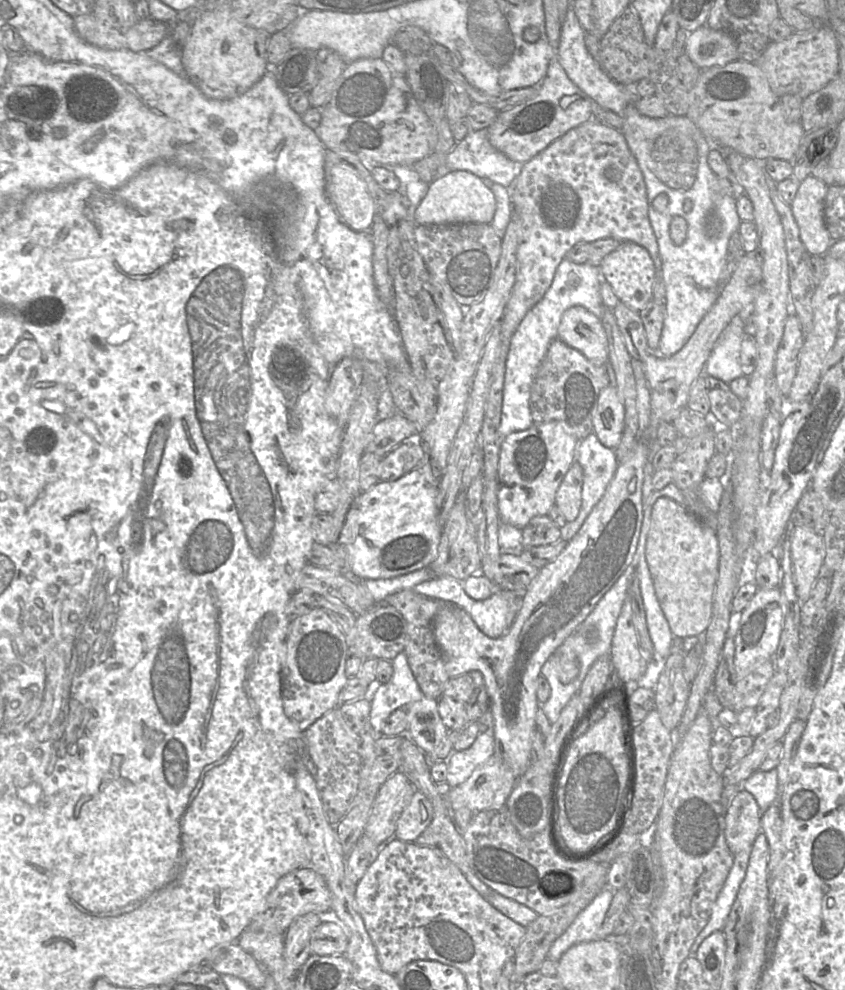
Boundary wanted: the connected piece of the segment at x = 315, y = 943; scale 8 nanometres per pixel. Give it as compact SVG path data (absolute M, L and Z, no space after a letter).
M324 922L311 939L311 954L319 956L344 955L348 946L344 929L332 922Z

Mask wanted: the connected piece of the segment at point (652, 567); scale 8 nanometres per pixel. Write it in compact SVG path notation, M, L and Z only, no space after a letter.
M660 497L652 508L646 561L661 609L675 637L704 633L712 618L712 597L718 576L719 544L715 529L693 515L686 506Z

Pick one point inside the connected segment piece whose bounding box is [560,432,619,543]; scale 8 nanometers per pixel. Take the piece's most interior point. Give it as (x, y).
(599, 463)

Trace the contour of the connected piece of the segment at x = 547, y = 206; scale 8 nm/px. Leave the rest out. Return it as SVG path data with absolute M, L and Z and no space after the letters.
M592 118L569 130L531 160L518 165L515 182L510 188L510 198L512 212L518 216L520 222L517 268L515 283L500 321L501 348L492 372L480 432L480 449L483 452L482 477L485 483L487 480L498 478L499 453L502 443L500 422L503 388L512 336L527 312L545 295L558 265L567 256L568 251L579 242L591 243L602 238L634 242L649 252L656 274L661 272L658 243L649 220L649 203L644 177L619 129Z

